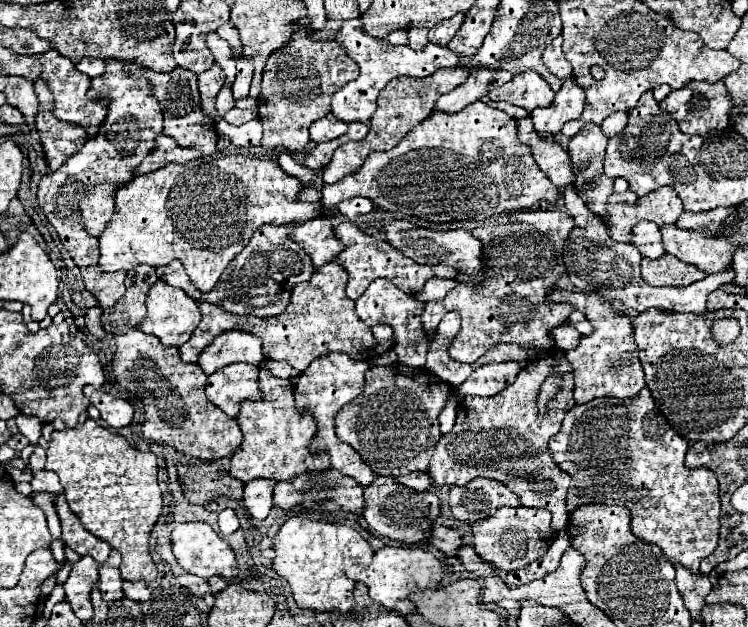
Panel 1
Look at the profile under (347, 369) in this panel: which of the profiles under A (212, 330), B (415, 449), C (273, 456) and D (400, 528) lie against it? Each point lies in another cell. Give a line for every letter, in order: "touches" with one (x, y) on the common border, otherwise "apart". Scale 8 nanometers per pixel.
A: touches (338, 352)
B: touches (348, 443)
C: touches (316, 427)
D: touches (371, 482)

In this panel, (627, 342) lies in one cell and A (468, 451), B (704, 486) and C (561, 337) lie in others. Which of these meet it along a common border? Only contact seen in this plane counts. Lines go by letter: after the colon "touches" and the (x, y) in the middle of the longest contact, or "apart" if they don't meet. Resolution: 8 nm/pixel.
A: touches (573, 378)
B: touches (611, 397)
C: touches (575, 346)

